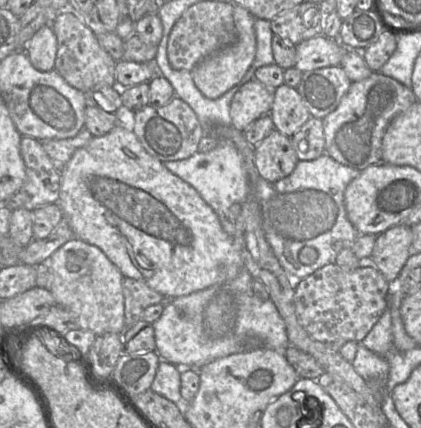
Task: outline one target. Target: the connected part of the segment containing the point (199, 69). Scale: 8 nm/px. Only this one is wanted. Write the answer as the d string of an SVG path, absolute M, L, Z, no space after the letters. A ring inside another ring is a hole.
M234 4L233 17L238 33L236 42L207 56L191 71L195 85L209 99L219 98L238 84L255 59L257 43L254 22L256 18L238 4Z

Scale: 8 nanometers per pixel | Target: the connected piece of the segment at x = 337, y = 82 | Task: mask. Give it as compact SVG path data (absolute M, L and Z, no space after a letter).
M338 66L303 72L297 87L312 117L323 119L336 109L352 81Z

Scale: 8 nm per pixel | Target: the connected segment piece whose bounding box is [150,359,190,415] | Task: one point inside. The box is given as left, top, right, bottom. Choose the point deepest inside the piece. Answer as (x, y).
(167, 383)

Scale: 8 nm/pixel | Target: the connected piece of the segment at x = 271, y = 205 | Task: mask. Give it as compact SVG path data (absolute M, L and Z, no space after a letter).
M324 153L315 160L299 160L293 172L277 182L269 182L260 177L255 183L254 196L260 204L261 223L266 240L282 268L293 280L302 280L316 270L335 263L335 255L338 253L332 249L332 243L337 240L355 242L360 235L349 221L344 204L345 189L360 172Z

